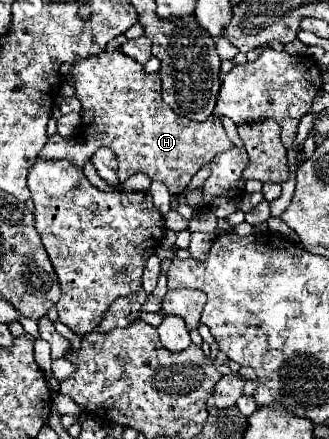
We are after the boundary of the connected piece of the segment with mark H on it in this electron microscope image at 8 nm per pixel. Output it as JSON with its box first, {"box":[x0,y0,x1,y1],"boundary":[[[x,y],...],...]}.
{"box":[39,50,244,196],"boundary":[[[121,50],[101,52],[99,56],[73,62],[71,78],[75,96],[81,102],[81,134],[71,138],[59,134],[49,137],[47,146],[39,154],[43,160],[67,158],[75,166],[85,166],[99,146],[107,146],[119,158],[121,182],[143,172],[151,182],[163,182],[169,194],[177,196],[187,188],[193,174],[209,164],[215,154],[229,150],[233,144],[244,147],[231,119],[217,120],[211,116],[205,122],[195,122],[173,114],[161,98],[159,74],[147,74],[139,62],[125,56]]]}

